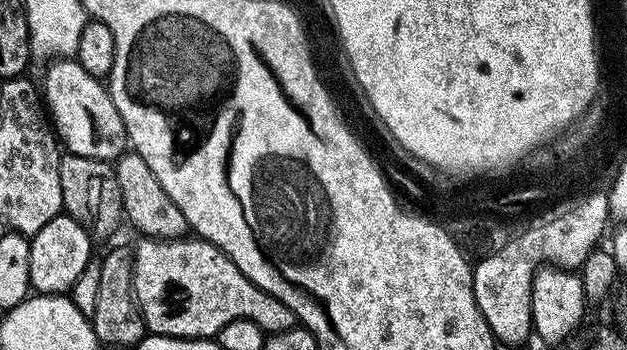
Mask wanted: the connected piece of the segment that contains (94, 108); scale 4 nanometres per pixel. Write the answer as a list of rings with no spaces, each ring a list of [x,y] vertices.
[[[56,58],[50,61],[50,63],[46,65],[46,68],[47,73],[44,74],[43,80],[41,79],[41,91],[45,97],[47,111],[53,121],[53,127],[57,133],[58,139],[61,141],[62,147],[73,156],[92,156],[98,160],[105,160],[108,162],[114,162],[118,160],[120,156],[124,155],[129,148],[127,128],[123,125],[123,119],[117,110],[117,106],[113,106],[113,98],[111,97],[110,91],[108,91],[108,89],[105,87],[104,81],[93,78],[89,74],[89,70],[85,70],[85,66],[81,66],[78,60],[74,58]]]

